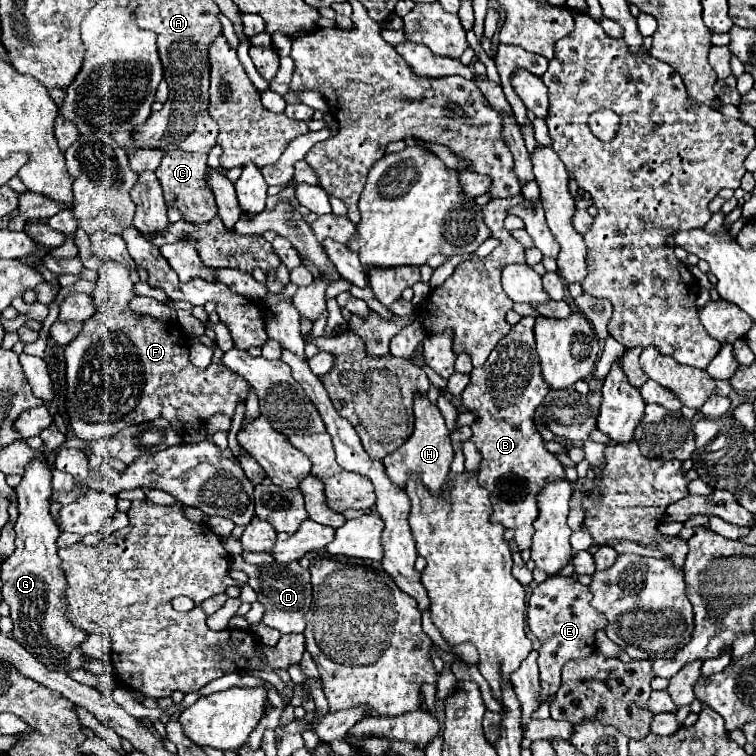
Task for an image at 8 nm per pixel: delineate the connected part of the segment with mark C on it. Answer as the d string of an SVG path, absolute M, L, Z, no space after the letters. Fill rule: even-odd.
M167 151L163 155L161 165L157 167L157 177L161 181L163 187L163 197L167 207L175 207L179 209L179 213L183 215L183 219L187 223L193 225L201 225L207 223L211 217L217 215L217 205L215 205L215 197L211 193L211 189L207 187L203 175L207 173L209 165L207 165L207 155L203 153L187 153L187 151Z

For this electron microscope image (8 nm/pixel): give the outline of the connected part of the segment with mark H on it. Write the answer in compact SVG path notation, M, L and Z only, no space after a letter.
M419 397L419 401L415 401L413 405L415 411L415 431L413 435L393 453L389 453L383 459L387 477L401 489L405 489L407 481L411 479L411 475L415 475L429 491L431 495L439 495L443 489L443 483L447 479L449 473L449 465L453 461L453 447L451 447L451 439L449 439L449 429L445 427L443 415L439 413L437 405L431 405L427 401L427 397Z

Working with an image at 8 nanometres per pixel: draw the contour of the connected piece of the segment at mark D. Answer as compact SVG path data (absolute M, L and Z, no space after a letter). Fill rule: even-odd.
M241 555L231 557L231 567L245 571L249 575L249 585L257 593L257 599L265 605L263 623L275 627L281 633L303 633L305 613L311 607L311 577L309 569L301 567L299 561L293 563L269 563L269 565L249 565Z

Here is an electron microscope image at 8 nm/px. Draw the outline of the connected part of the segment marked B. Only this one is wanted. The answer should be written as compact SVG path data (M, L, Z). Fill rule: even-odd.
M521 317L521 321L513 325L511 331L495 345L487 363L471 371L471 381L461 393L461 405L465 407L465 411L477 415L477 421L471 423L471 431L473 431L471 441L483 455L477 481L491 495L491 507L493 507L491 523L499 523L507 529L513 529L515 543L521 551L531 547L533 521L537 519L537 493L547 483L567 479L565 467L559 463L555 455L551 455L545 449L545 441L533 423L533 411L543 401L543 395L547 395L547 383L543 383L543 377L539 375L539 357L535 355L533 323L535 323L535 317Z

